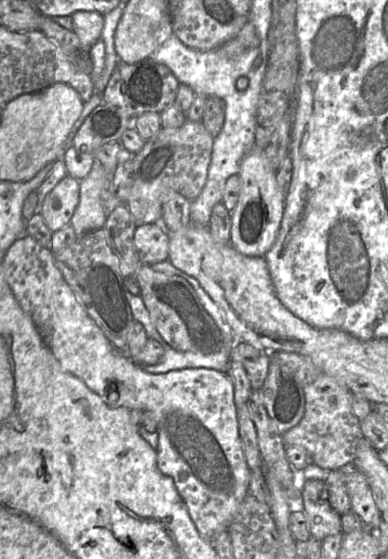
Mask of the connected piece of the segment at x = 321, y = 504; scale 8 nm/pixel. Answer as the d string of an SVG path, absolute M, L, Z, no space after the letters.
M302 481L302 497L302 510L307 519L311 539L322 542L329 535L342 533L341 515L330 505L323 481Z

